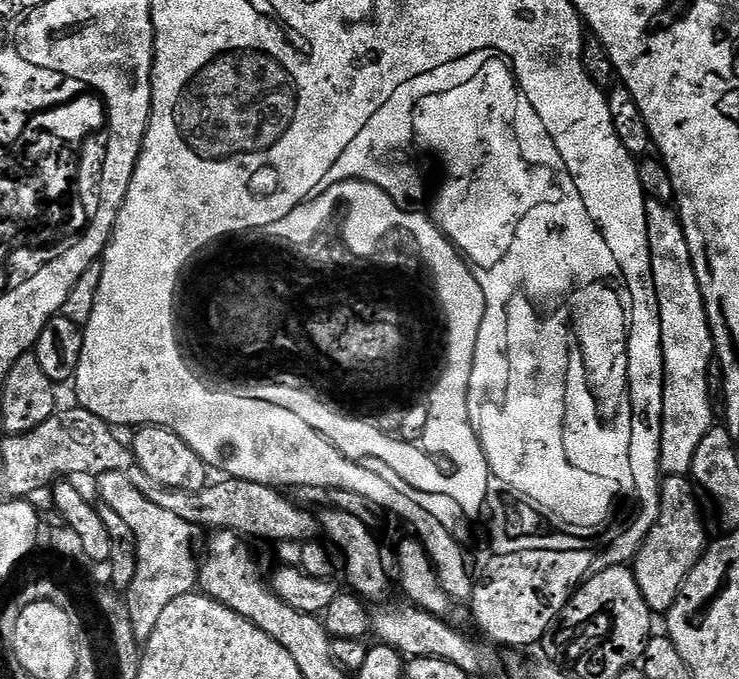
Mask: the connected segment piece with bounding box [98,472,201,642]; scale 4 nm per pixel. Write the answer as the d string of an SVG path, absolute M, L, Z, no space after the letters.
M107 472L98 477L100 496L124 519L124 524L136 535L136 573L131 574L126 589L126 601L133 623L134 634L140 642L147 642L158 626L162 610L174 602L174 598L189 595L197 587L201 561L196 560L195 524L162 510L142 490L138 490L120 472Z

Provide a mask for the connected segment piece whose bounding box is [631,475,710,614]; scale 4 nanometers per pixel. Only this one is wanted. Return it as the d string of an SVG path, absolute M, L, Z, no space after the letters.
M691 475L663 477L658 497L660 517L653 522L652 529L643 537L643 544L637 550L634 563L631 565L638 582L638 590L642 590L642 598L646 598L646 606L653 614L666 614L672 609L690 570L694 570L694 566L704 555L704 549L710 543L708 528L704 525L704 508L700 505L699 495L701 496L698 485Z

